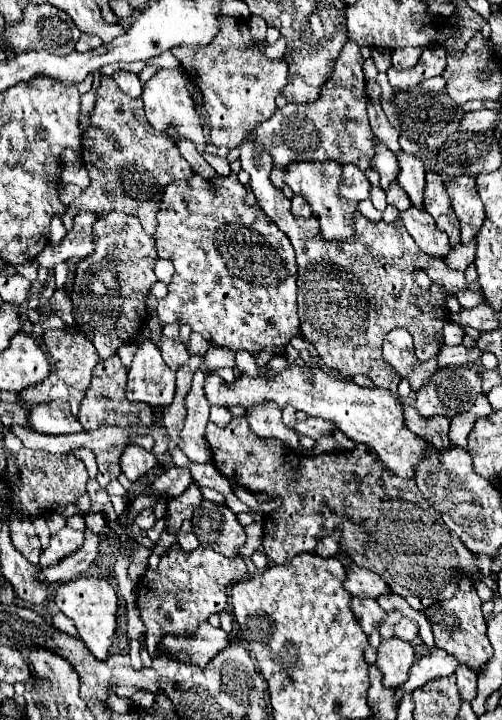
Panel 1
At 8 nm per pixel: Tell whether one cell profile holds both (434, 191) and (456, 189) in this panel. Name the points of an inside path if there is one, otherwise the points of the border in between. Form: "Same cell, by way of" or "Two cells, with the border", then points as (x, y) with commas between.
Two cells, with the border (445, 179), (445, 191), (451, 198), (453, 211), (459, 220), (462, 244)

